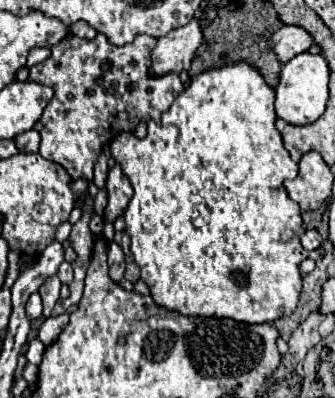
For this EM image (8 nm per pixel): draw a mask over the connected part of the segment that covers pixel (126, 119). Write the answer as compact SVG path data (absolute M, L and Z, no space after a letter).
M98 33L92 41L70 35L50 49L52 55L46 61L30 67L30 75L28 75L30 81L48 85L54 89L54 97L48 101L40 119L44 125L40 131L42 135L40 155L44 159L50 159L62 165L74 179L78 177L92 179L96 159L102 153L102 147L110 143L114 135L122 131L134 133L136 125L140 121L148 121L148 117L158 121L158 117L172 105L174 97L182 93L182 81L178 73L166 73L162 77L150 75L150 61L152 61L150 53L154 45L156 45L156 39L150 35L138 35L132 43L126 43L120 47L110 45L110 41L102 33Z

